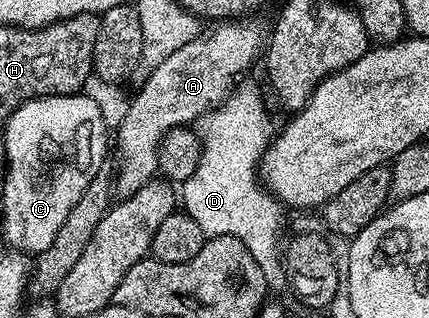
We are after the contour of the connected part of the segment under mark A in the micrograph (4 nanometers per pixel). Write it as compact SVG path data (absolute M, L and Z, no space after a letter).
M253 18L218 23L210 36L199 34L179 46L175 54L163 58L163 62L156 64L144 77L141 92L132 93L127 114L115 129L115 152L117 148L117 156L121 159L121 169L113 176L113 194L117 200L131 198L135 190L154 179L158 171L157 152L166 132L192 125L205 113L224 104L234 91L233 83L256 60L258 63L263 52L263 32L261 36L256 22L249 19Z

